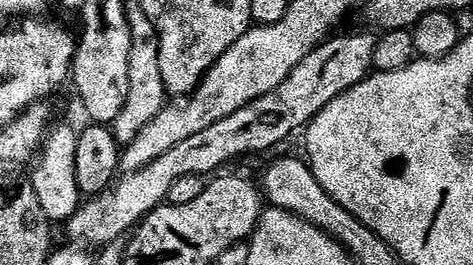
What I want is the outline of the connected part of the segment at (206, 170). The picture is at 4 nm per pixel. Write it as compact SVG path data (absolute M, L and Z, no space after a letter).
M375 33L336 37L329 37L328 41L314 48L314 52L310 52L310 56L306 56L306 60L302 60L302 64L298 64L298 68L294 68L294 72L290 72L290 76L286 76L274 92L258 96L258 100L246 104L246 108L238 108L238 112L230 112L230 116L218 120L218 124L210 124L210 128L189 136L182 140L182 144L174 144L174 148L170 148L170 152L162 152L158 160L117 177L112 189L89 197L66 223L68 234L72 237L69 239L84 248L103 248L119 242L129 232L135 231L151 210L167 203L174 180L182 180L182 176L204 178L215 175L235 158L272 150L291 134L299 130L301 133L309 122L315 120L318 112L326 108L326 104L364 81L372 70Z

